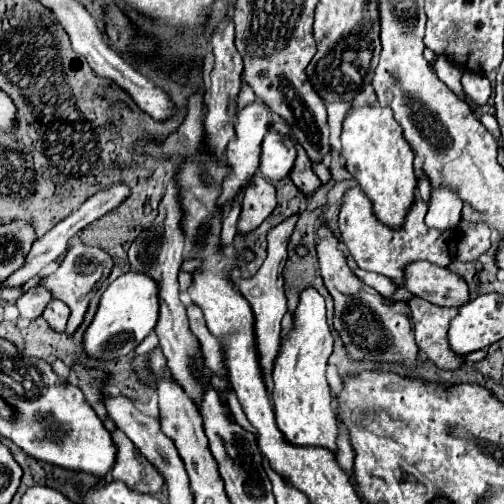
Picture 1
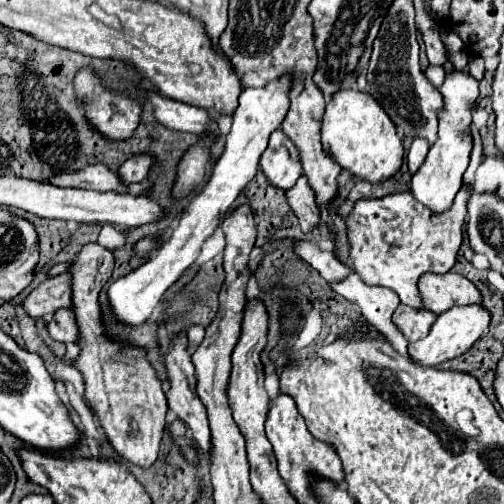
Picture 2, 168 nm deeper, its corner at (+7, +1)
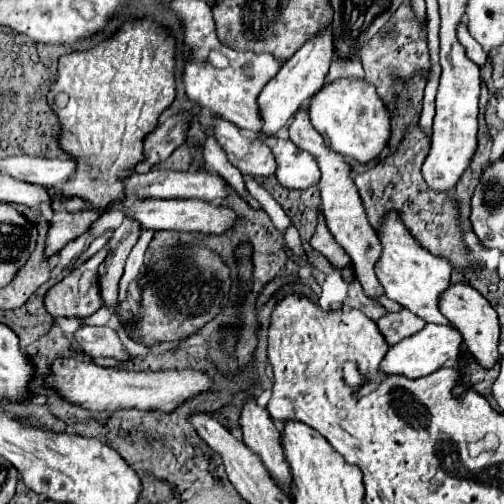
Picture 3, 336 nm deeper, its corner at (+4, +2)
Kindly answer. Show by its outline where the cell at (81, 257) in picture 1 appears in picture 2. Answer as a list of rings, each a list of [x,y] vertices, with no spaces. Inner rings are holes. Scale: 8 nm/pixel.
[[[89,243],[71,263],[73,275],[73,311],[79,325],[81,353],[75,359],[75,367],[83,375],[85,401],[97,415],[107,439],[125,459],[139,467],[151,467],[159,453],[159,441],[165,429],[167,399],[161,389],[161,379],[155,367],[147,361],[147,351],[137,345],[119,343],[105,335],[103,313],[99,293],[107,285],[113,273],[113,251],[99,243]]]

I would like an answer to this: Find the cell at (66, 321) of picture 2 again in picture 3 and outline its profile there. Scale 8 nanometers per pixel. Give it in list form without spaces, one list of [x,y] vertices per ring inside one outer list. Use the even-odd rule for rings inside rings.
[[[80,326],[74,332],[74,340],[78,342],[80,350],[84,350],[92,358],[100,356],[112,356],[116,360],[130,358],[120,336],[110,326]]]

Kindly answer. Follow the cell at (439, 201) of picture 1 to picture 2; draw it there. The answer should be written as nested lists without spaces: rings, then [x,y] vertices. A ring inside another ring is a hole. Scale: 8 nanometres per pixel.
[[[453,69],[445,75],[443,85],[439,87],[439,93],[443,95],[443,109],[437,113],[439,117],[439,131],[437,141],[429,149],[425,163],[419,167],[419,171],[411,177],[411,193],[419,203],[425,203],[425,207],[433,211],[445,211],[451,207],[457,191],[461,189],[461,177],[469,165],[471,149],[473,149],[473,135],[471,135],[471,111],[479,97],[479,81],[469,75],[467,69],[459,71]]]

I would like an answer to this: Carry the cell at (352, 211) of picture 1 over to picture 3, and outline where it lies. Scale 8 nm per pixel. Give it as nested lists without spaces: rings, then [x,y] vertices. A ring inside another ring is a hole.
[[[398,210],[386,212],[380,220],[380,228],[376,230],[380,238],[380,260],[376,262],[376,276],[386,292],[386,296],[400,306],[408,308],[416,316],[420,316],[426,322],[434,324],[446,324],[448,320],[438,310],[438,296],[448,288],[452,266],[444,256],[436,256],[428,252],[416,238],[412,238],[410,230],[404,226],[404,220],[400,218]]]

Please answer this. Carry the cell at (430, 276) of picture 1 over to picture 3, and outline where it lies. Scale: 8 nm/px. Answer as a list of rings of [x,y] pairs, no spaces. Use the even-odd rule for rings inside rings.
[[[458,282],[458,284],[450,284],[448,290],[444,290],[444,294],[440,296],[440,312],[460,330],[460,334],[464,336],[466,348],[476,356],[480,366],[486,366],[486,368],[494,366],[494,362],[500,356],[496,348],[500,326],[498,326],[496,310],[490,306],[490,302],[480,292],[476,292],[470,284]]]

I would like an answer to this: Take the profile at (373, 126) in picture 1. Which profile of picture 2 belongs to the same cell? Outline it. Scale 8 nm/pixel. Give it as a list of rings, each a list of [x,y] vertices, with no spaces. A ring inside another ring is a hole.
[[[357,89],[337,91],[325,105],[321,119],[321,143],[325,153],[343,169],[369,183],[383,183],[399,171],[403,161],[403,145],[395,133],[393,121],[369,93]]]

